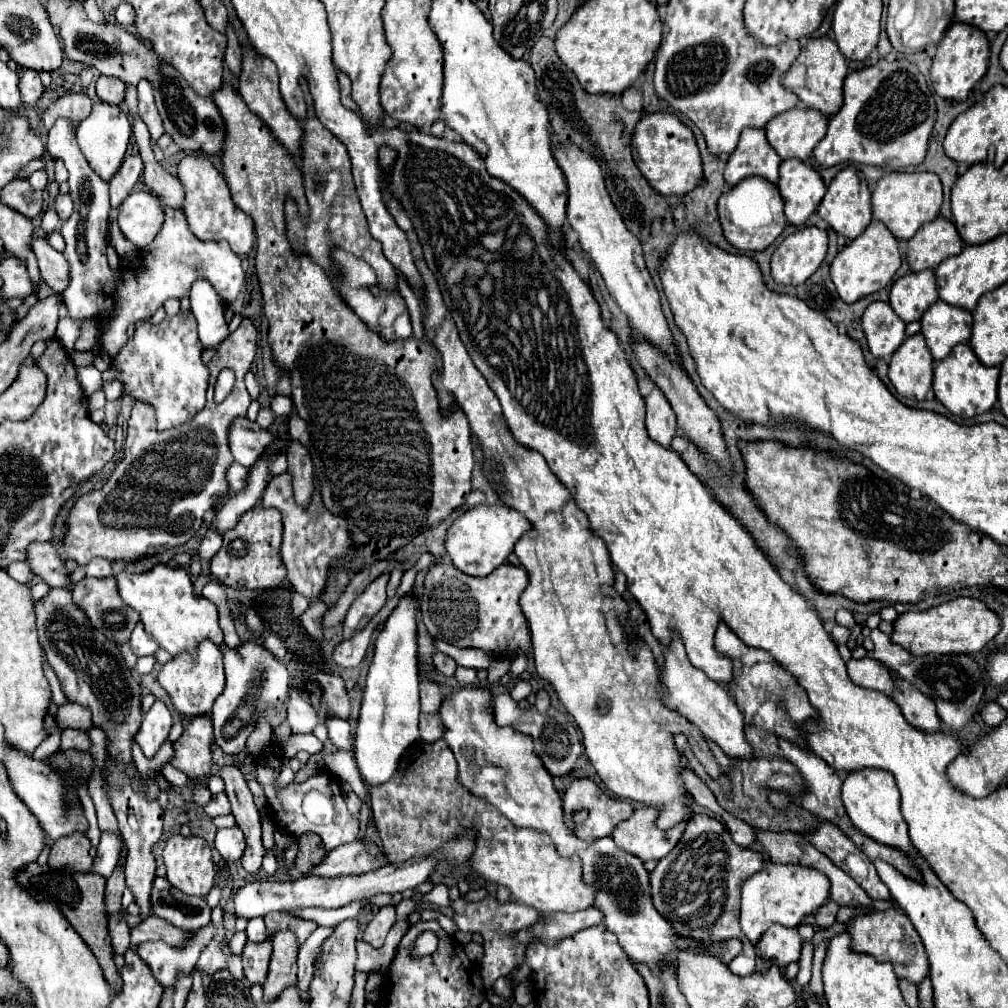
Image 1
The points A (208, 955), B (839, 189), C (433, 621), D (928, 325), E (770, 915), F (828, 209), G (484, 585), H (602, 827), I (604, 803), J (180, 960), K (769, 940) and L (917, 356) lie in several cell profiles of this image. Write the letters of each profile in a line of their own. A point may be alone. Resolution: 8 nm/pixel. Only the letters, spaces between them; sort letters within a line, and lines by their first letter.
A
B F
C G
D
E
H I
J
K
L

